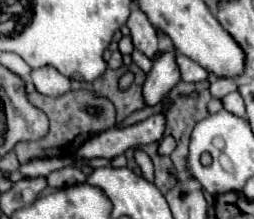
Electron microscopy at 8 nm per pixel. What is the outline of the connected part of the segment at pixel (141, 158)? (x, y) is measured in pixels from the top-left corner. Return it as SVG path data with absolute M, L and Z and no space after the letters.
M135 150L135 160L137 160L137 164L139 164L141 172L143 172L143 178L149 180L149 182L153 182L155 176L153 176L153 164L151 164L149 156L143 150Z

